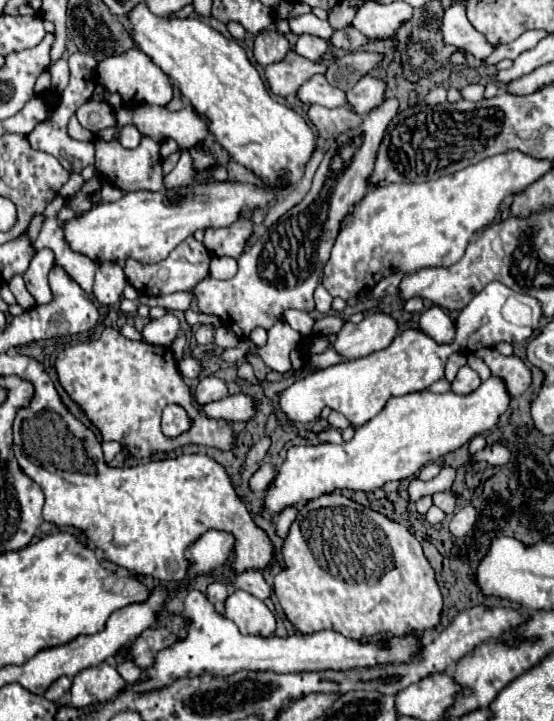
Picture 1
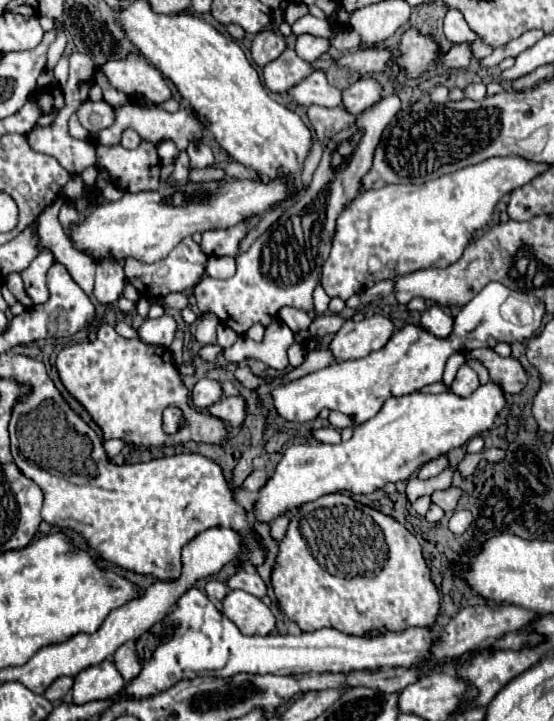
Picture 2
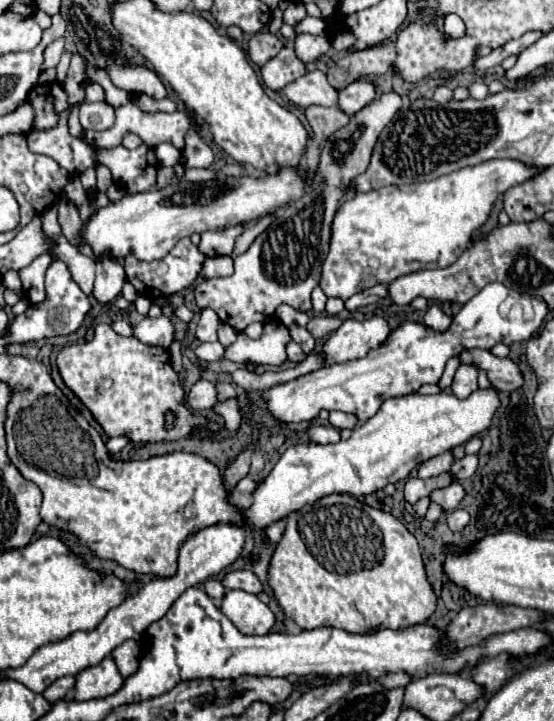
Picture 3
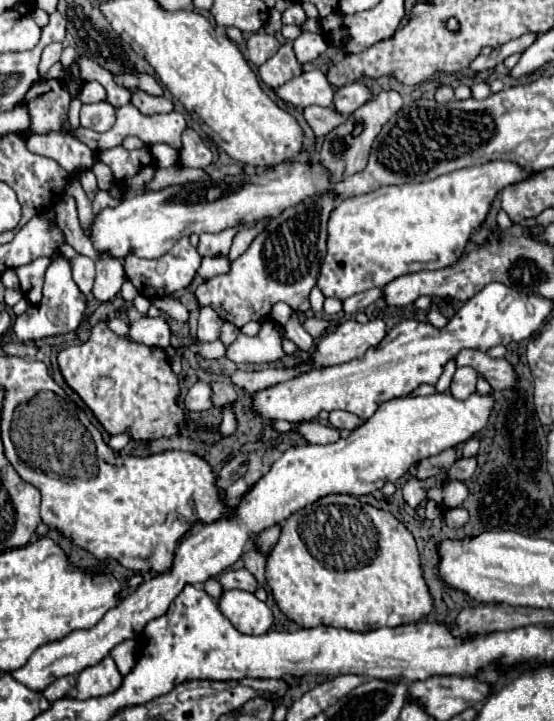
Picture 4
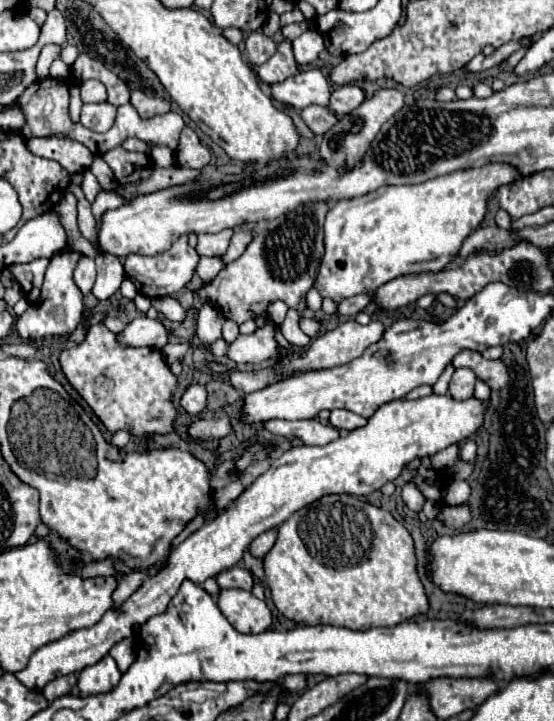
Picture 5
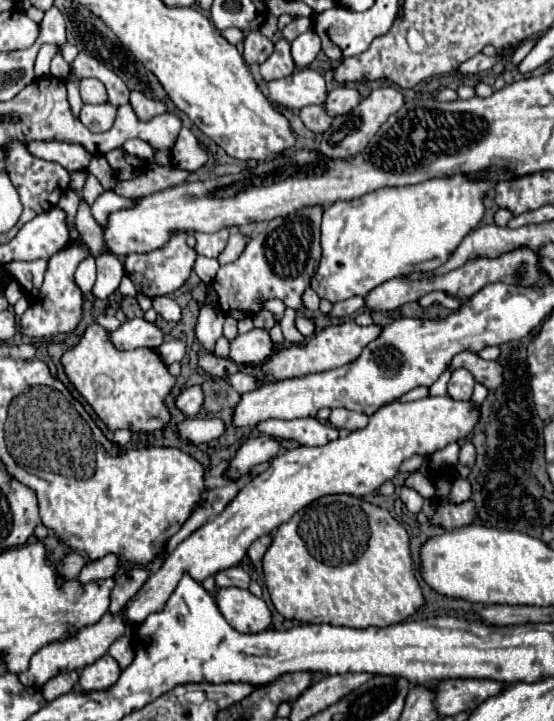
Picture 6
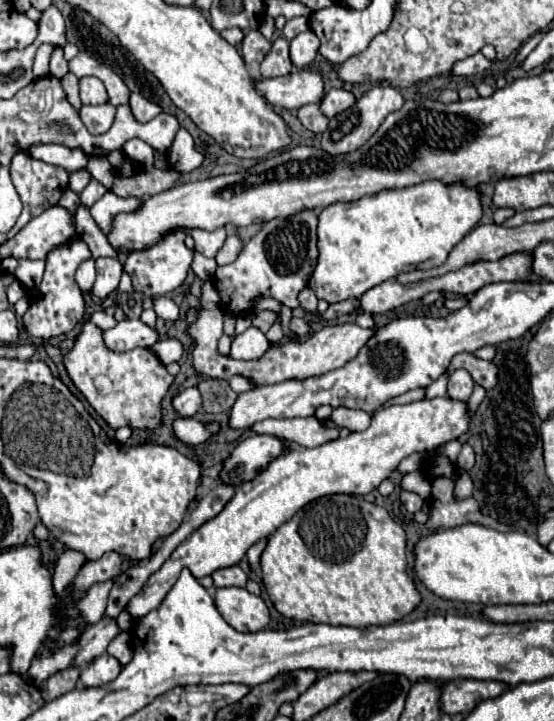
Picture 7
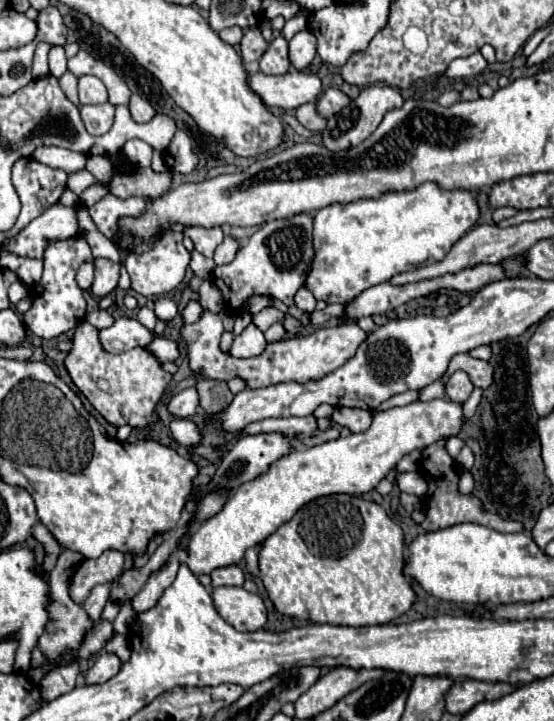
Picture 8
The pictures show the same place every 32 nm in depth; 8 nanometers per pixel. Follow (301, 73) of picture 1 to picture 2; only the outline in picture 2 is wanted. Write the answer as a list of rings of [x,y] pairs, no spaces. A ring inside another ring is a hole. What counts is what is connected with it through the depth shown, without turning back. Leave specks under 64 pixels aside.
[[[288,38],[286,42],[288,42],[286,50],[276,60],[268,62],[262,70],[266,88],[278,94],[284,94],[288,86],[294,86],[296,82],[300,82],[300,78],[312,74],[312,66],[302,58],[298,58],[298,54],[294,52],[294,38]]]

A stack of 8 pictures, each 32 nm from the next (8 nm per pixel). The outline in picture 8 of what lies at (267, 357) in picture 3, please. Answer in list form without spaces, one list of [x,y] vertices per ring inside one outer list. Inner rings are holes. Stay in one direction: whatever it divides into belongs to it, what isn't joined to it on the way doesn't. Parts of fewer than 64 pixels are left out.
[[[248,324],[242,334],[234,336],[234,344],[230,348],[230,354],[236,358],[252,358],[256,354],[262,354],[266,346],[264,332],[256,324]]]

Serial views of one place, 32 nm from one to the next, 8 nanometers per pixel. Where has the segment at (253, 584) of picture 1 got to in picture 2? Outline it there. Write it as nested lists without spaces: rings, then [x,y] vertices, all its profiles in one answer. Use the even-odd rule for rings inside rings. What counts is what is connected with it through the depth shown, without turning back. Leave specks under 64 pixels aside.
[[[244,566],[244,568],[238,570],[236,574],[232,574],[232,576],[226,580],[226,586],[232,588],[232,590],[240,588],[240,590],[244,590],[244,592],[248,592],[248,594],[258,596],[258,598],[262,598],[262,596],[266,594],[266,584],[264,584],[262,578],[256,574],[256,570],[254,570],[254,568],[248,568],[248,566]]]

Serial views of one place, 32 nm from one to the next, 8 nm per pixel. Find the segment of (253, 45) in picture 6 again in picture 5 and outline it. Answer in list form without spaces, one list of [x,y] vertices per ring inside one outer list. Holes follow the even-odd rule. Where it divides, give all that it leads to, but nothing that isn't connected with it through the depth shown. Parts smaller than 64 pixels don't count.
[[[260,30],[250,32],[250,36],[246,38],[246,60],[250,64],[264,64],[272,54],[276,52],[276,42],[268,36],[264,36]]]

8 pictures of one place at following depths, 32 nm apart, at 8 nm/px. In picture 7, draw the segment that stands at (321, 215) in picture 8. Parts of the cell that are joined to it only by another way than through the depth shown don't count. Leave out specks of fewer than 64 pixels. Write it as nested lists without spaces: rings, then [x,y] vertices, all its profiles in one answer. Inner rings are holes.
[[[428,180],[428,182],[416,184],[416,186],[410,186],[410,188],[402,188],[402,190],[382,190],[376,196],[364,196],[364,198],[354,200],[354,202],[336,202],[336,204],[330,204],[324,210],[320,210],[320,214],[318,214],[318,228],[316,228],[316,236],[318,236],[318,260],[316,260],[314,272],[312,272],[310,280],[308,280],[308,288],[318,298],[322,298],[328,304],[332,304],[332,302],[342,302],[342,300],[350,300],[350,298],[360,298],[366,290],[370,290],[370,288],[374,288],[374,286],[378,286],[378,284],[382,284],[382,282],[386,282],[390,278],[396,278],[402,272],[410,272],[414,268],[432,268],[432,266],[438,266],[450,254],[452,246],[456,246],[456,242],[460,242],[460,238],[464,238],[464,234],[468,234],[478,224],[480,216],[482,216],[482,206],[480,206],[478,190],[468,190],[468,186],[444,186],[442,182],[436,182],[436,180]]]

